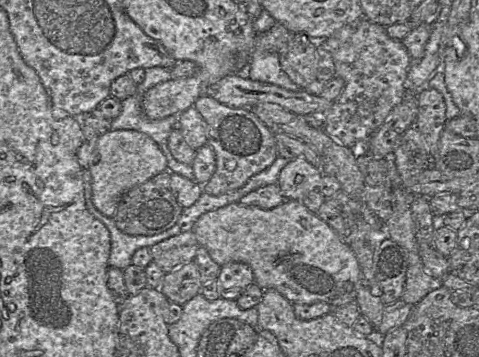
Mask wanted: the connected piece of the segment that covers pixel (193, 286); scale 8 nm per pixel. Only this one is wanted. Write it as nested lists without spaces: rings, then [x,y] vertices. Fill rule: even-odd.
[[[195,261],[188,262],[171,272],[165,273],[159,289],[170,302],[182,306],[200,293],[200,274]]]

